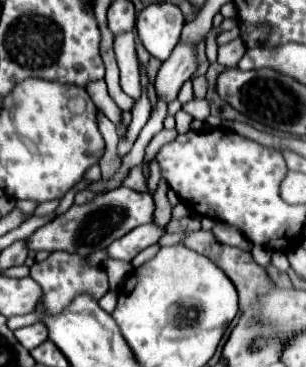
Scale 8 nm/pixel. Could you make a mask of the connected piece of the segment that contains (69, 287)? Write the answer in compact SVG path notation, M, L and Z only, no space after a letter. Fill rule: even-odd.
M53 252L45 262L33 264L29 276L37 284L41 284L43 290L45 290L43 306L45 306L45 312L47 314L61 312L73 300L73 296L77 292L89 292L93 298L99 300L109 290L107 274L105 274L105 270L101 266L99 268L89 268L89 266L85 266L85 258L73 256L73 254L67 254L67 252Z

